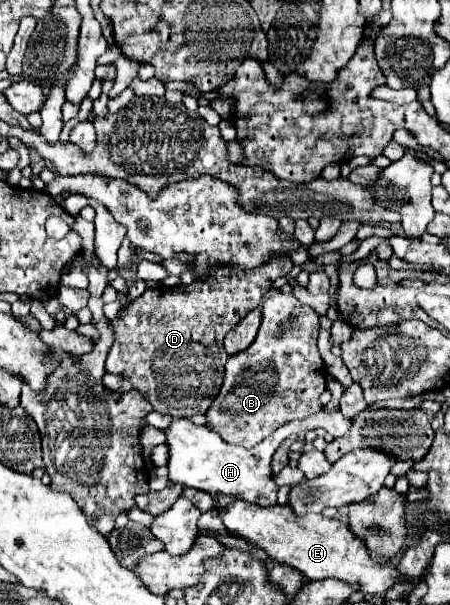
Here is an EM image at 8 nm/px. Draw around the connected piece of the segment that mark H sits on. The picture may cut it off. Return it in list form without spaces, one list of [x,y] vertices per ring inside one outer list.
[[[324,408],[321,411],[310,415],[305,419],[296,419],[279,427],[271,437],[263,439],[259,445],[253,449],[243,449],[235,445],[227,445],[219,435],[215,435],[209,427],[205,425],[195,425],[191,419],[171,419],[169,427],[163,429],[167,447],[169,447],[169,481],[171,483],[181,483],[193,489],[201,489],[209,495],[225,493],[225,495],[235,495],[241,497],[249,503],[267,507],[277,503],[277,485],[271,479],[271,457],[279,443],[287,439],[289,435],[296,435],[298,441],[304,441],[308,431],[317,428],[323,428],[333,437],[345,435],[349,431],[351,421],[347,421],[339,411],[337,413],[325,413]]]

